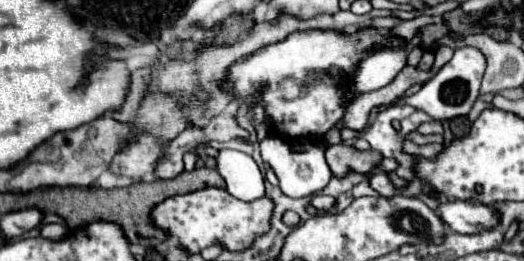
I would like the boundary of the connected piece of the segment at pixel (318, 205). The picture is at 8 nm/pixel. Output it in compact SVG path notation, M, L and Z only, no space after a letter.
M317 195L317 197L313 197L311 205L315 209L319 209L319 211L327 211L329 213L333 209L333 205L335 205L335 199L333 197L327 197L327 195Z

